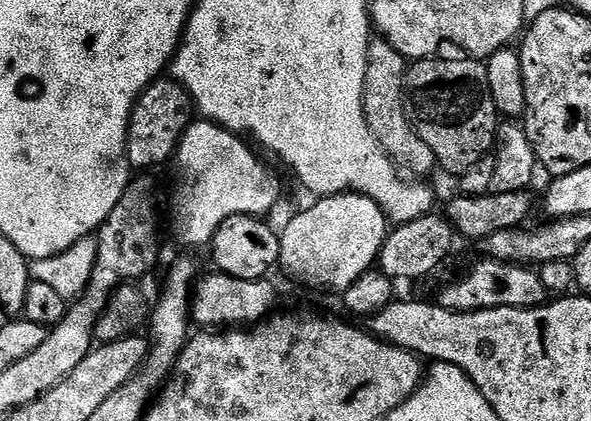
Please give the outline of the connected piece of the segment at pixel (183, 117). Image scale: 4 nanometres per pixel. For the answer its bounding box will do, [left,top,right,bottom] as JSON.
[125,79,195,171]

